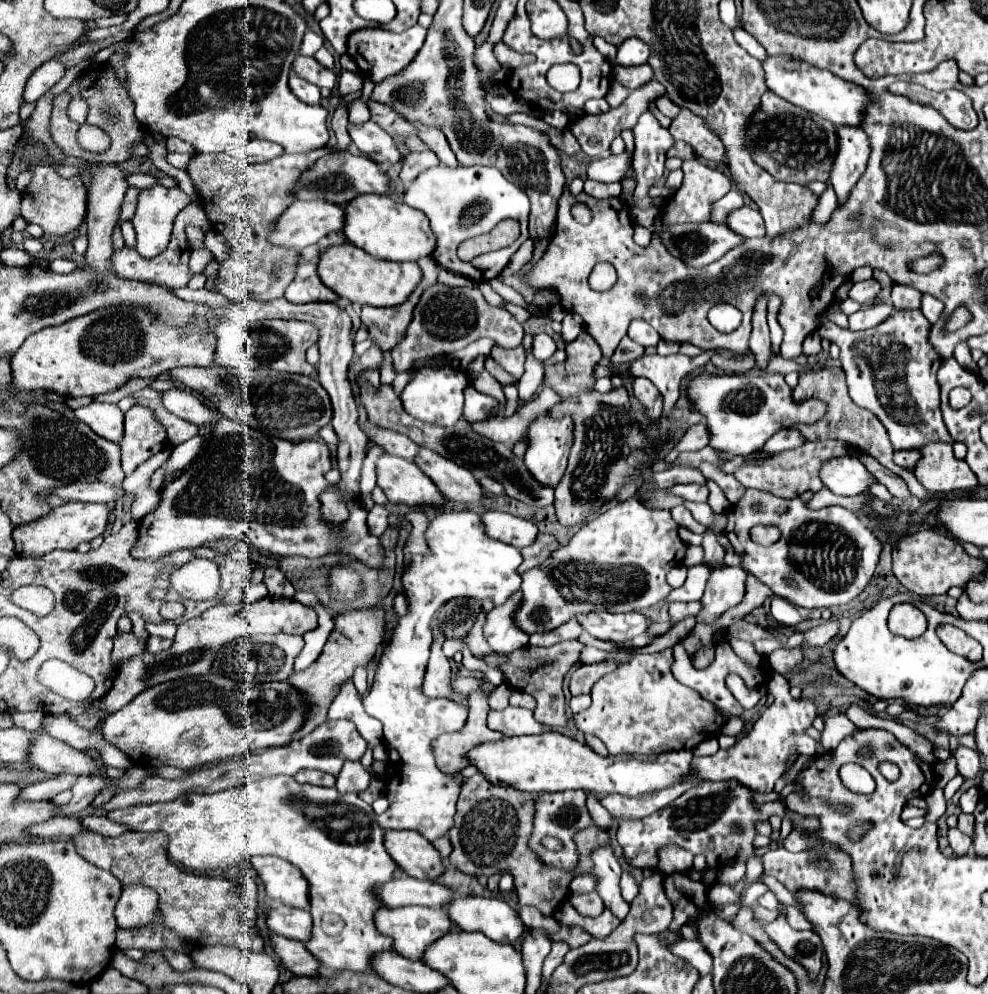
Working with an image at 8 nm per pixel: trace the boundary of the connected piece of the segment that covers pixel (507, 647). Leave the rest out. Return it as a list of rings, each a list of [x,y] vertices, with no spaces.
[[[521,591],[517,595],[513,595],[505,605],[493,607],[487,613],[483,635],[485,635],[491,651],[511,653],[529,643],[529,635],[519,631],[513,623],[513,611],[519,607],[519,603],[521,603]]]

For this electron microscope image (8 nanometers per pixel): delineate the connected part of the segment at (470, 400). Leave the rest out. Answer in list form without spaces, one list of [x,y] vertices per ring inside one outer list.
[[[467,387],[465,389],[465,409],[463,409],[463,417],[465,417],[465,421],[469,425],[473,425],[477,421],[483,421],[483,419],[489,419],[493,411],[503,413],[503,409],[497,409],[497,407],[499,407],[499,401],[493,399],[491,395],[479,393],[473,387]]]

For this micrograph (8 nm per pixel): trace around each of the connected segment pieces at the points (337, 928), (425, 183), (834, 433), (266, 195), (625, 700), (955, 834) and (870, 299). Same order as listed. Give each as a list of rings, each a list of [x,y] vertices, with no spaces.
[[[277,775],[211,795],[191,793],[169,803],[143,803],[137,807],[125,807],[109,811],[107,817],[117,823],[125,823],[131,831],[163,831],[169,837],[169,857],[193,871],[225,871],[249,861],[253,855],[277,855],[291,861],[303,871],[311,889],[313,937],[305,945],[325,967],[331,967],[335,971],[347,969],[373,973],[373,955],[381,951],[393,951],[393,939],[381,935],[373,921],[375,911],[383,907],[383,903],[375,895],[375,885],[395,879],[395,871],[399,867],[385,851],[385,831],[379,827],[375,811],[355,793],[341,795],[335,787],[327,789],[299,785],[293,777]]]
[[[431,167],[409,185],[409,189],[405,191],[405,203],[413,209],[423,211],[431,223],[431,229],[437,237],[437,249],[433,253],[433,259],[441,263],[445,269],[465,275],[473,281],[487,281],[497,275],[493,275],[491,267],[473,267],[473,263],[463,263],[457,257],[457,247],[463,239],[489,233],[505,217],[515,217],[521,223],[521,237],[517,239],[517,249],[523,241],[529,239],[529,197],[519,187],[509,183],[495,167]]]
[[[831,365],[827,369],[821,369],[821,371],[811,371],[811,373],[801,373],[799,375],[799,383],[797,387],[793,389],[793,399],[797,401],[803,401],[803,399],[809,399],[809,397],[815,397],[815,399],[821,399],[829,405],[829,411],[827,415],[813,423],[813,425],[797,425],[799,431],[807,437],[807,441],[821,441],[821,439],[843,439],[843,441],[849,441],[849,443],[855,443],[859,445],[861,449],[865,449],[869,455],[873,455],[881,465],[885,465],[887,469],[891,471],[897,471],[905,483],[909,485],[909,491],[921,499],[921,501],[927,501],[929,499],[929,491],[917,481],[915,473],[909,471],[909,469],[901,469],[893,463],[893,445],[889,443],[889,435],[885,431],[885,427],[881,427],[881,421],[871,413],[871,411],[865,411],[861,407],[857,407],[851,399],[849,399],[849,391],[847,391],[847,383],[845,383],[845,371],[841,365]]]
[[[315,149],[305,155],[281,155],[273,161],[249,165],[239,163],[233,157],[219,155],[193,155],[187,165],[187,173],[197,189],[199,203],[207,217],[211,219],[211,229],[225,237],[229,245],[229,257],[221,261],[215,287],[229,301],[273,301],[283,297],[285,287],[295,279],[295,269],[299,265],[299,251],[277,247],[267,241],[269,231],[273,231],[279,215],[295,201],[291,189],[299,183],[303,171],[307,171],[317,159],[329,155],[331,149]]]
[[[671,649],[651,653],[651,655],[647,655],[647,653],[635,655],[629,663],[617,667],[613,673],[601,677],[595,683],[595,687],[591,691],[593,703],[587,711],[577,713],[573,717],[575,725],[583,733],[597,735],[605,743],[605,747],[611,755],[623,755],[623,753],[653,755],[653,753],[665,753],[669,749],[671,751],[673,749],[695,749],[701,741],[705,741],[709,737],[719,737],[727,719],[723,717],[721,711],[717,711],[717,707],[713,703],[709,703],[705,697],[697,695],[697,691],[681,685],[673,677],[671,665],[673,665]]]
[[[949,829],[947,831],[947,839],[949,839],[949,845],[953,849],[955,855],[965,855],[969,853],[969,847],[971,847],[971,837],[967,837],[965,833],[961,833],[959,829]]]
[[[867,279],[867,281],[861,281],[861,283],[853,283],[851,289],[849,289],[849,299],[857,301],[861,307],[869,307],[869,305],[877,305],[881,303],[877,299],[881,291],[881,285],[875,281],[875,279]]]

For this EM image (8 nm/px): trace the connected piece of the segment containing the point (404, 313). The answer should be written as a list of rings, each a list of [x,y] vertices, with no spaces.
[[[415,291],[409,301],[397,307],[361,307],[361,321],[381,351],[391,351],[405,337],[405,327],[409,327],[413,319],[413,309],[419,297],[421,291]]]

